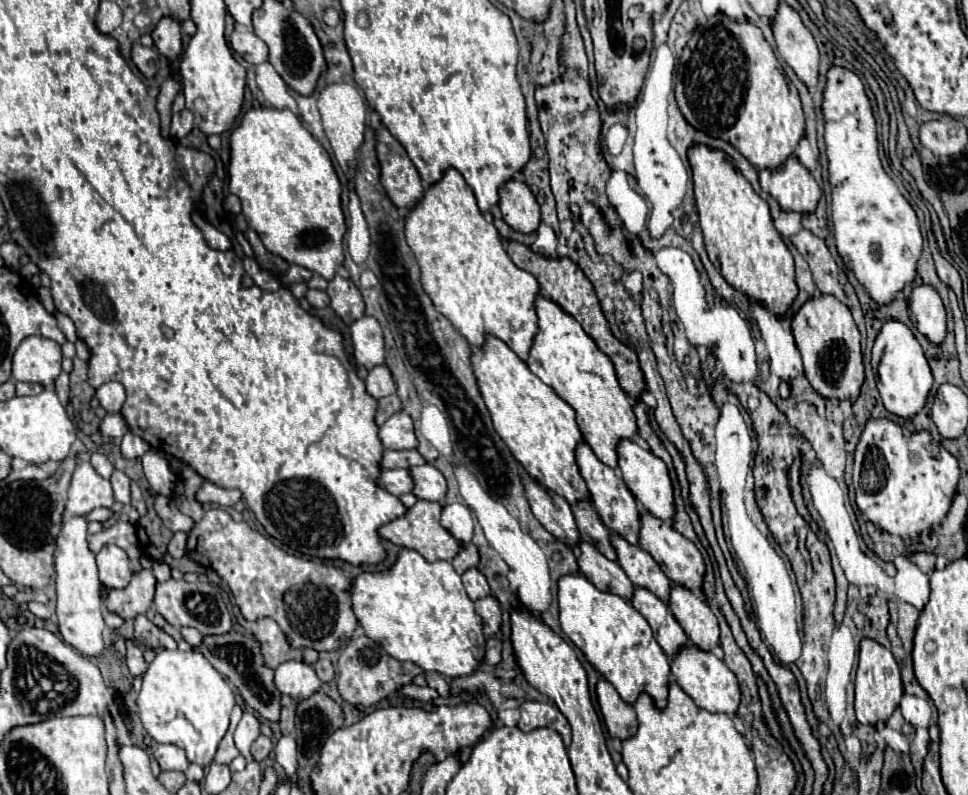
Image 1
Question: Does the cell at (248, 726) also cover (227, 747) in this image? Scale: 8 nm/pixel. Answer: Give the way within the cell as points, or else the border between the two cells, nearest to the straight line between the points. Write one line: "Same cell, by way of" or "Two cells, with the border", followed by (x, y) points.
Two cells, with the border (240, 756), (239, 750), (236, 748), (234, 742), (233, 735), (234, 730), (238, 725), (238, 720), (241, 716), (242, 711)

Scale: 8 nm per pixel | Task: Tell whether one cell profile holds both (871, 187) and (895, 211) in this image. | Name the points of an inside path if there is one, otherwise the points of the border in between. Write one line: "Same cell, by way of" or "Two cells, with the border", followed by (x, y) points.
Same cell, by way of (882, 201)

